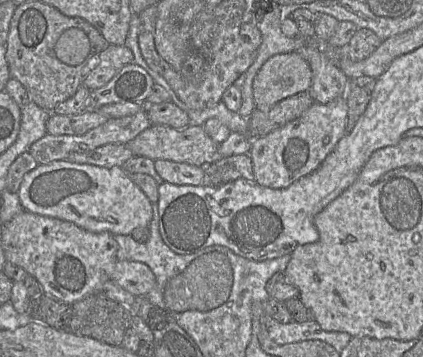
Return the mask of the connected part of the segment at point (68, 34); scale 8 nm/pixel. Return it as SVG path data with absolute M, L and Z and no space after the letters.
M69 28L60 35L54 50L62 63L77 66L87 58L90 52L90 41L83 30Z

